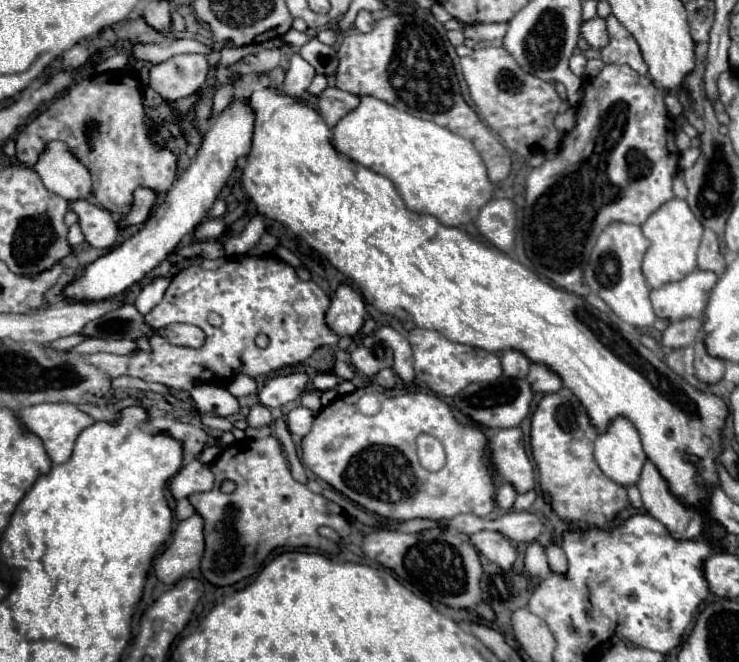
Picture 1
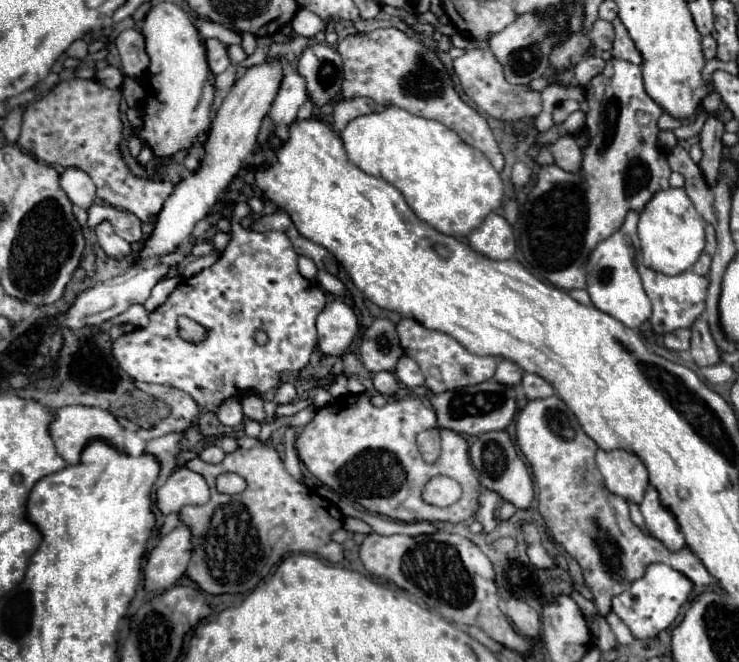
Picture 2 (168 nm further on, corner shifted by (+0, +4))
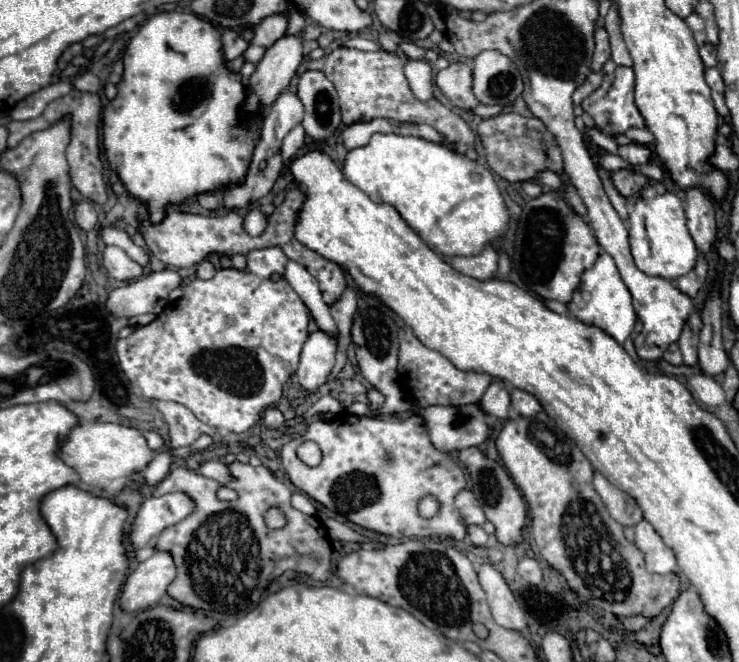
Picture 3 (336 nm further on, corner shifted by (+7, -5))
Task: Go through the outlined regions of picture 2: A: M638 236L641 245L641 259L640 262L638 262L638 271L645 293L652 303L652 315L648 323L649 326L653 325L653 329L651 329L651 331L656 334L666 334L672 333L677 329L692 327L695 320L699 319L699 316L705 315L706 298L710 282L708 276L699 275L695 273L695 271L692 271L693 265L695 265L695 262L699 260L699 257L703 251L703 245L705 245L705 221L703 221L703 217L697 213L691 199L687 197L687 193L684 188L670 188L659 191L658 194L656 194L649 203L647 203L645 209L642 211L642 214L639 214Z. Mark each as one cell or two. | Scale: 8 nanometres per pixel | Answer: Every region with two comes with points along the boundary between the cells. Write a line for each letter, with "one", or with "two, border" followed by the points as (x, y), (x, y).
A: two, border (639, 262), (652, 270), (670, 275), (689, 268), (691, 269)

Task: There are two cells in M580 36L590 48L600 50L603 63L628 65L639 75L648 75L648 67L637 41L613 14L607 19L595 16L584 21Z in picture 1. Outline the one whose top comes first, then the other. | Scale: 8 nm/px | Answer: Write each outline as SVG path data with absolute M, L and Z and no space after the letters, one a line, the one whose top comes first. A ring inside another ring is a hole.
M613 14L607 17L606 27L610 41L603 49L600 49L600 58L603 63L628 65L639 75L648 75L648 67L633 35Z
M595 16L589 21L584 21L580 28L580 36L590 45L590 48L603 49L610 41L606 19Z

